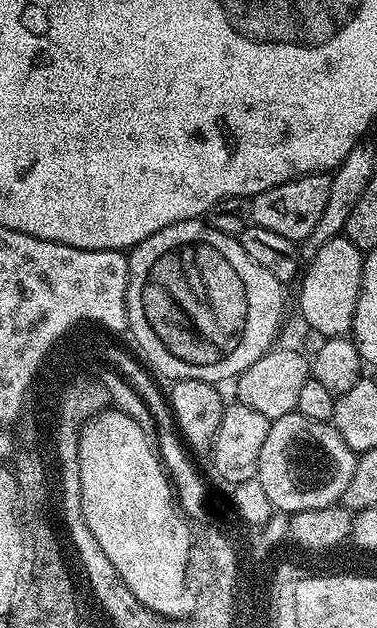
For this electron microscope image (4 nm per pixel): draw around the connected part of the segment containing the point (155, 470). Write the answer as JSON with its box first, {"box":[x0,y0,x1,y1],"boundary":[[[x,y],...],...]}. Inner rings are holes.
{"box":[79,410,189,612],"boundary":[[[102,410],[96,416],[90,416],[88,421],[79,428],[79,453],[81,461],[79,462],[79,486],[81,487],[81,501],[83,502],[83,518],[87,526],[91,526],[91,534],[95,534],[95,539],[99,541],[99,547],[107,558],[111,558],[111,563],[118,572],[118,577],[123,580],[131,590],[135,598],[154,612],[189,612],[189,600],[185,597],[185,588],[181,588],[181,568],[185,568],[185,528],[181,528],[182,513],[175,503],[173,486],[169,477],[151,443],[151,437],[143,434],[139,430],[139,424],[133,418],[127,418],[125,414],[116,410]]]}

